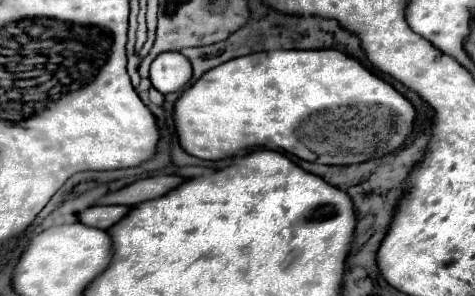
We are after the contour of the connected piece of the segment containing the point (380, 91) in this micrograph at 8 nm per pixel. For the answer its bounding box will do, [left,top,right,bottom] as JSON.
[175,49,415,165]

